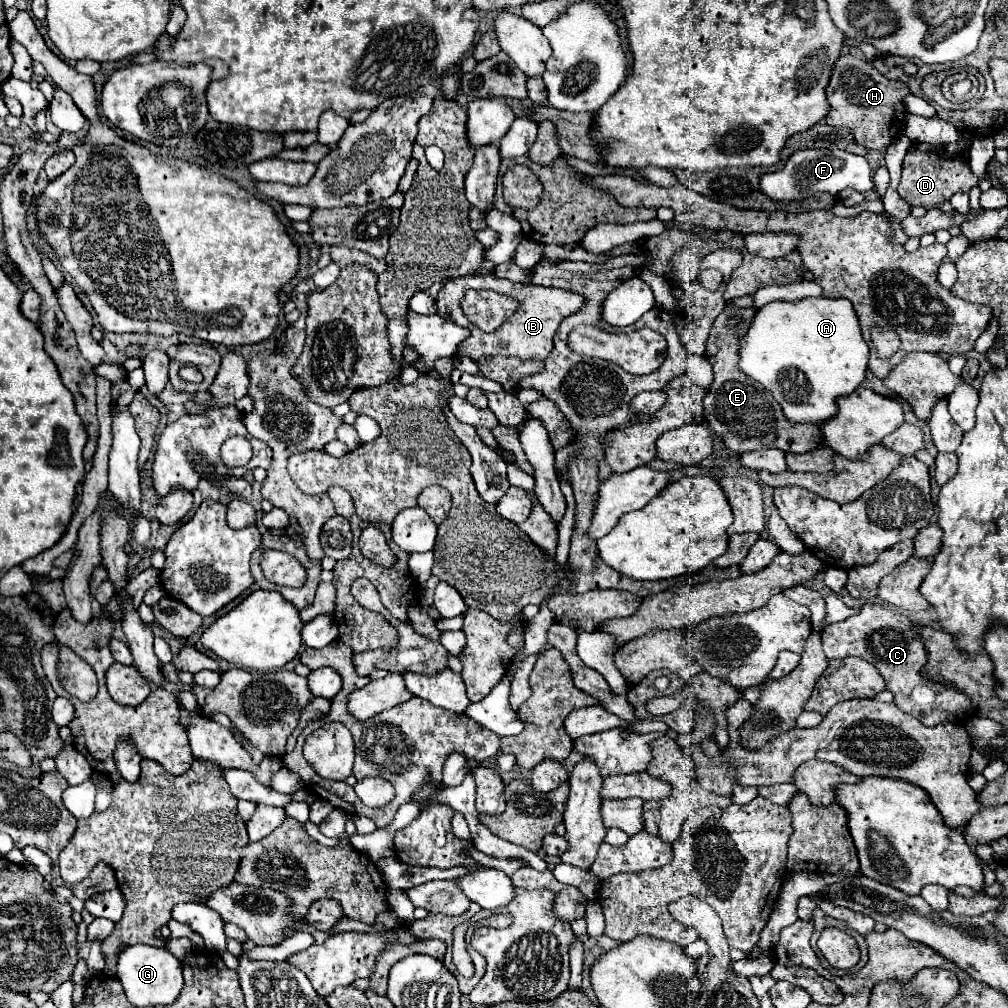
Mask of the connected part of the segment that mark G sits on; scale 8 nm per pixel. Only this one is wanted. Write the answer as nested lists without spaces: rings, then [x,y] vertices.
[[[128,946],[118,960],[118,978],[134,1006],[172,1004],[184,988],[182,962],[170,950],[158,946]]]

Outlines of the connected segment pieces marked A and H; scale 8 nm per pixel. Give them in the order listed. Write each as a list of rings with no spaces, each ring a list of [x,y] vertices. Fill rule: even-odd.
[[[804,298],[796,302],[776,300],[762,306],[746,334],[740,340],[740,360],[738,368],[768,388],[774,400],[782,406],[784,414],[794,422],[812,422],[820,424],[822,420],[836,414],[836,400],[840,396],[852,394],[866,376],[868,364],[868,344],[860,334],[860,324],[856,320],[850,300],[844,298]]]
[[[842,54],[834,64],[826,88],[826,98],[830,104],[826,124],[846,126],[854,132],[854,140],[858,144],[874,150],[886,150],[904,132],[906,126],[904,96],[908,94],[910,94],[908,84],[898,80],[892,82],[886,76],[882,76],[870,62],[860,60],[852,54]]]

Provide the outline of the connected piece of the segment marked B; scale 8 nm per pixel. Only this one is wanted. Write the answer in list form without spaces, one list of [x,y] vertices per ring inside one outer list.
[[[476,274],[476,276],[464,276],[464,278],[454,278],[454,280],[444,282],[444,286],[440,288],[440,292],[436,296],[438,314],[442,318],[452,316],[452,320],[456,320],[456,324],[460,324],[462,316],[458,310],[458,302],[460,302],[460,296],[464,294],[464,290],[468,290],[468,288],[494,290],[494,292],[510,296],[518,302],[518,308],[514,310],[514,314],[498,330],[494,330],[490,334],[488,332],[470,332],[470,336],[458,346],[456,354],[472,358],[474,362],[478,362],[482,358],[494,358],[494,356],[516,356],[520,360],[538,360],[538,362],[546,360],[546,356],[552,352],[552,338],[554,338],[556,328],[562,322],[562,318],[570,316],[572,312],[578,312],[584,304],[584,298],[580,294],[574,294],[568,290],[534,286],[534,284],[516,284],[510,280],[500,280],[492,274]]]

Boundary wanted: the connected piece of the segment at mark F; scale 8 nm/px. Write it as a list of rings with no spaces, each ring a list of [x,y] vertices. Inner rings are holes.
[[[840,148],[798,150],[788,158],[788,162],[782,170],[772,172],[772,174],[764,174],[760,178],[760,190],[766,196],[770,196],[772,200],[782,200],[782,202],[800,200],[800,198],[806,198],[806,196],[814,196],[818,192],[838,194],[846,188],[868,194],[874,188],[874,184],[872,184],[872,172],[870,172],[870,166],[868,166],[866,158],[844,152]]]

